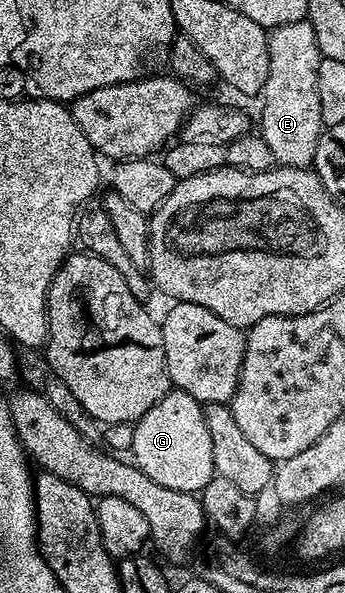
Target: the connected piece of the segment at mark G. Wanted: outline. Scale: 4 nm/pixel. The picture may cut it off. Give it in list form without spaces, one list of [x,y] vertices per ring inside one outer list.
[[[170,390],[143,418],[132,425],[132,463],[159,486],[180,492],[200,493],[215,475],[211,458],[211,434],[207,434],[205,409],[191,394]]]

